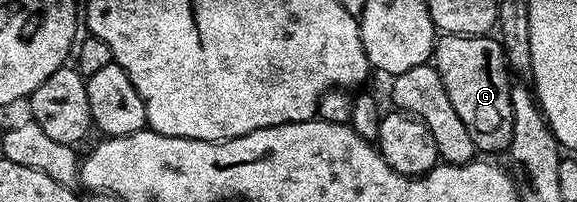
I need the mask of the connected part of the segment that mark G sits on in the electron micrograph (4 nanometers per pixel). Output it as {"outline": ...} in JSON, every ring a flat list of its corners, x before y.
{"outline":[[444,34,435,44,433,65,441,77,441,85,445,85,445,93,449,93,449,101,453,101,453,109,457,109,457,117,465,121,473,145,480,152,506,152,513,137,513,79,502,42,487,35]]}

